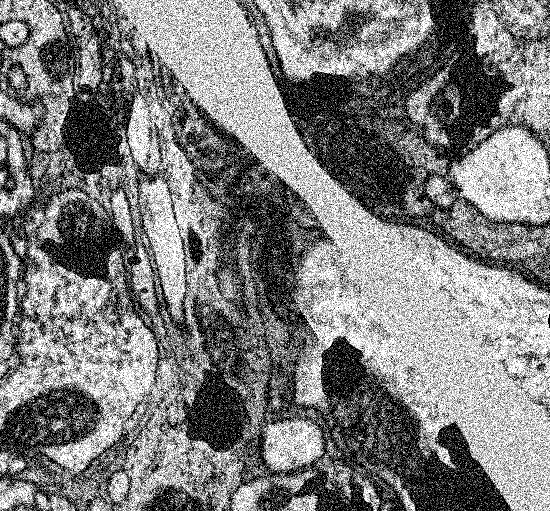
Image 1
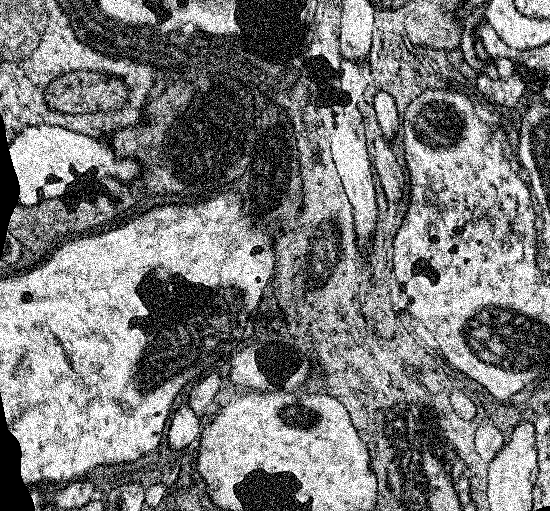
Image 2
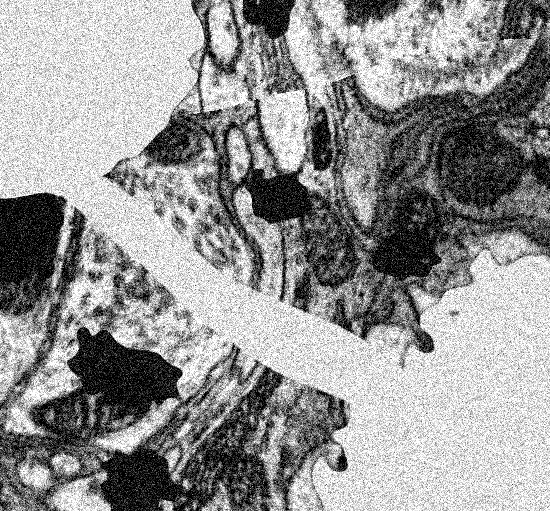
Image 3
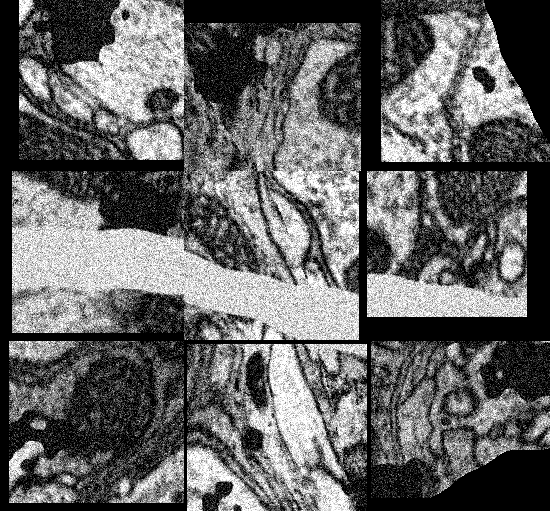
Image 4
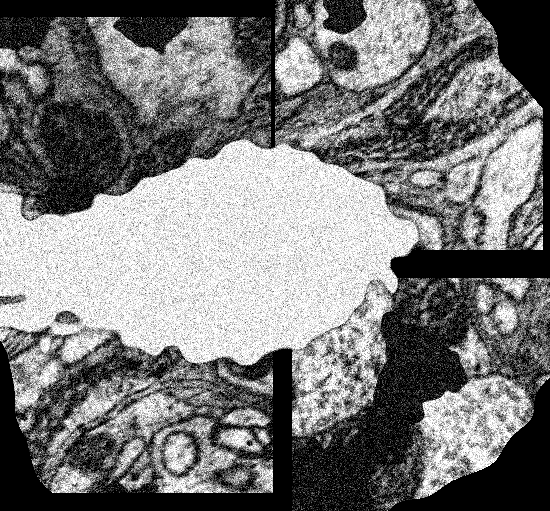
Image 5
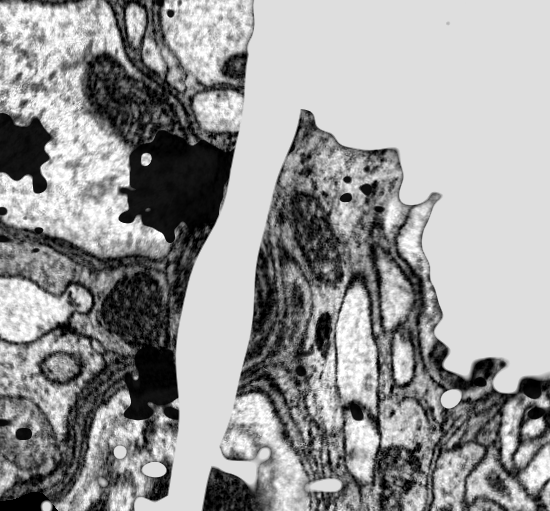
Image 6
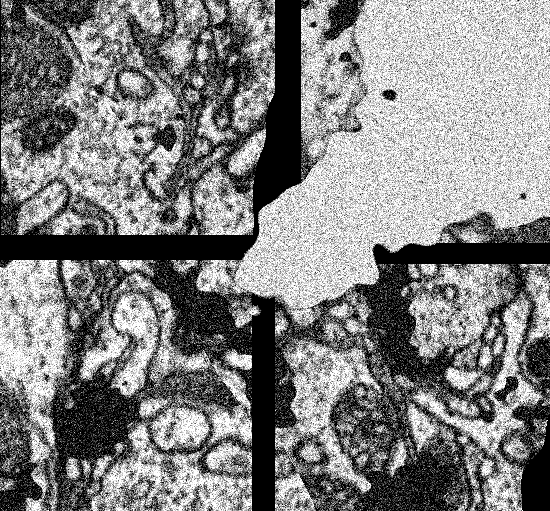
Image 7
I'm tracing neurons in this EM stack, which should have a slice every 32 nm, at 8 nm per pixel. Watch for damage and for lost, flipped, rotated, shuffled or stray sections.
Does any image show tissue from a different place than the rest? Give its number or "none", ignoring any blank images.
7

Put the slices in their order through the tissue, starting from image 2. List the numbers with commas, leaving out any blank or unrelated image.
2, 1, 6, 4, 5, 3

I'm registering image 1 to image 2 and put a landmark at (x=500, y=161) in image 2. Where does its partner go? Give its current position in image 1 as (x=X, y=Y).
(x=39, y=272)

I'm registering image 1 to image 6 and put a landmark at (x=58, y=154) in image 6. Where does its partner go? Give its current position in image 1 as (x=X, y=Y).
(x=485, y=332)

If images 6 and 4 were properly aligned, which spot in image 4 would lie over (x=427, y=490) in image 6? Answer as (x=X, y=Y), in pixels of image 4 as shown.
(x=397, y=452)

